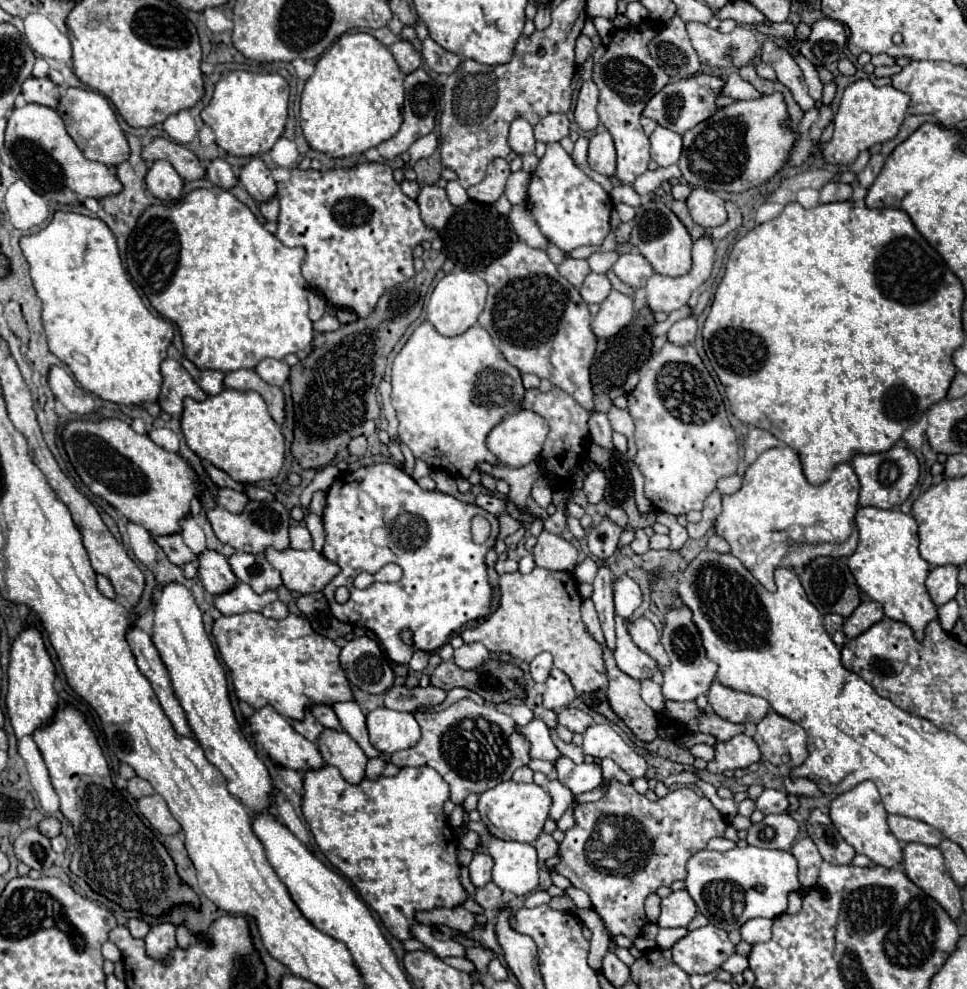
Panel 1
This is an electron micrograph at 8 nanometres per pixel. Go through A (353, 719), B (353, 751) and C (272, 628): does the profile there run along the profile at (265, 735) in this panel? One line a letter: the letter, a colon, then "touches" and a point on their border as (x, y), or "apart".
A: apart
B: touches (320, 752)
C: touches (274, 709)

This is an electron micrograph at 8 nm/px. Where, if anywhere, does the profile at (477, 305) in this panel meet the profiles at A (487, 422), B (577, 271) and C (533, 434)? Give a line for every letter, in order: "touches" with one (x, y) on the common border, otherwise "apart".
A: touches (447, 335)
B: apart
C: apart

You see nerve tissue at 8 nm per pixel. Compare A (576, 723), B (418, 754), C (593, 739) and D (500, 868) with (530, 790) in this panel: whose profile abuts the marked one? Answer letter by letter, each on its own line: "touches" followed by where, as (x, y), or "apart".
A: apart
B: touches (494, 786)
C: apart
D: touches (500, 838)

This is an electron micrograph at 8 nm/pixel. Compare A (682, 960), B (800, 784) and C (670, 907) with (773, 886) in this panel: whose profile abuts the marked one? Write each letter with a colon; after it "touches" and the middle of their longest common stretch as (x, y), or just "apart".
A: touches (718, 927)
B: apart
C: touches (692, 899)

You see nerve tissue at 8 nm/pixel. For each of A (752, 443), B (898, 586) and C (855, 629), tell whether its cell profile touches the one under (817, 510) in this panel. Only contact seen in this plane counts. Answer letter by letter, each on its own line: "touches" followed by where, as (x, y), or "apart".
A: touches (765, 451)
B: touches (857, 531)
C: apart

